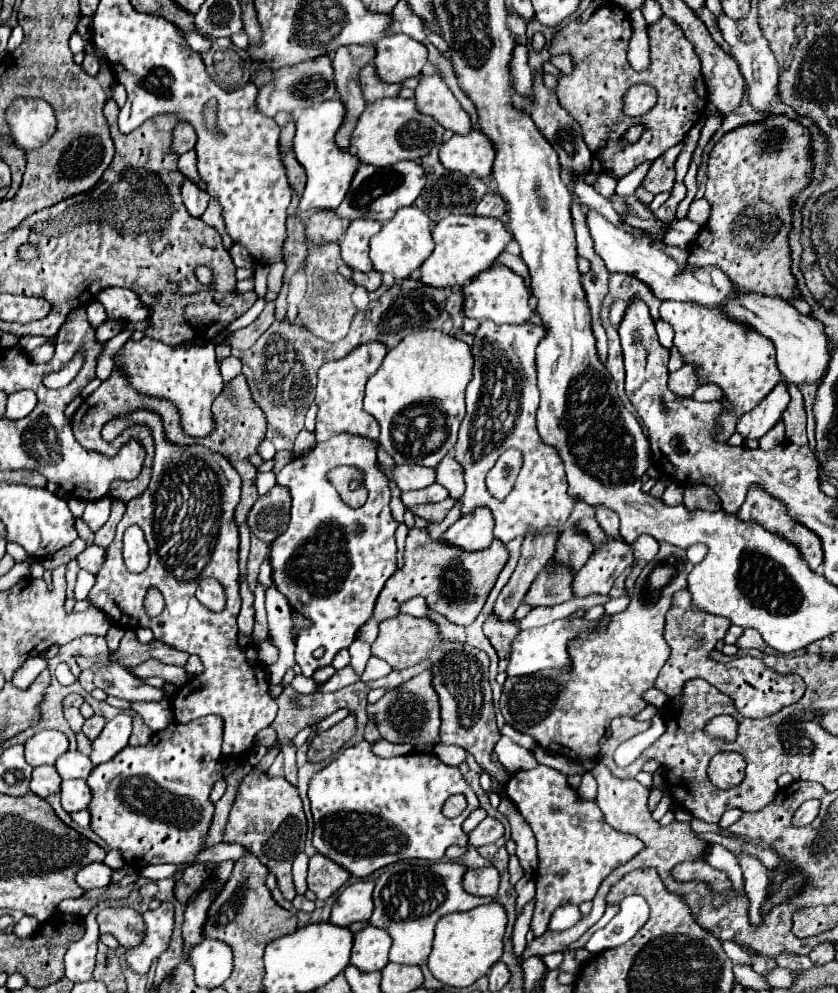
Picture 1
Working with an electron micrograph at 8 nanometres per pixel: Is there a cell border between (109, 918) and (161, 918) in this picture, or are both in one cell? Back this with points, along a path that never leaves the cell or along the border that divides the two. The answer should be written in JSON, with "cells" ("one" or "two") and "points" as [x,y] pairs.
{"cells":"two","points":[[127,948],[137,947],[137,944],[141,943],[143,934],[145,932],[145,921],[143,915]]}

